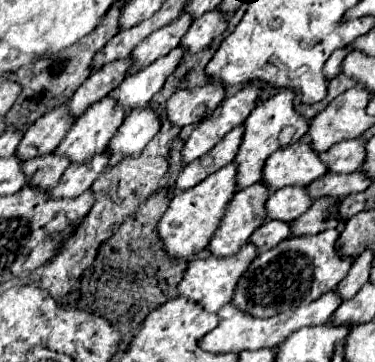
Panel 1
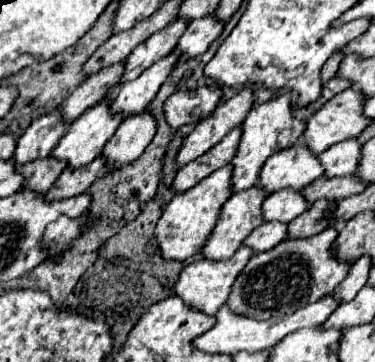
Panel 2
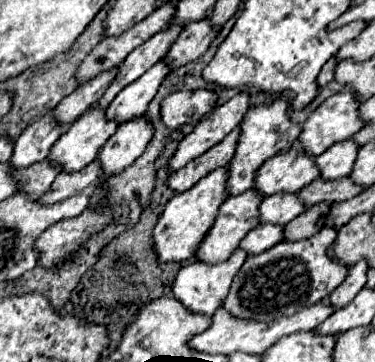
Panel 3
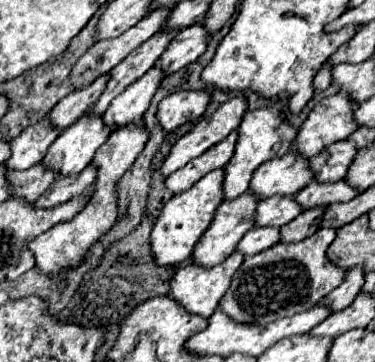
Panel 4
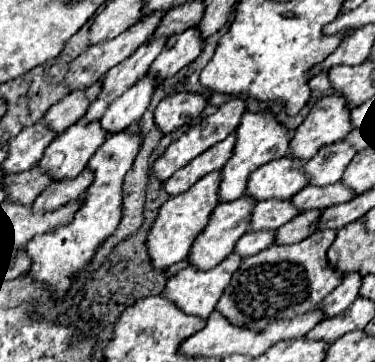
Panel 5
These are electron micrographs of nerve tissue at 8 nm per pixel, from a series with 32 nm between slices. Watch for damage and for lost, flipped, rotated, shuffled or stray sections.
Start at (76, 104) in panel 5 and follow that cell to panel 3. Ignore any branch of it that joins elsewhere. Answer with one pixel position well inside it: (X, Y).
(88, 94)

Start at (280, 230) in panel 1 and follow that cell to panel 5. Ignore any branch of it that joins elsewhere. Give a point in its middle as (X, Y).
(255, 241)

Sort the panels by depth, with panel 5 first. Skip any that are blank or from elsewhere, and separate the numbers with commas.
5, 4, 3, 2, 1

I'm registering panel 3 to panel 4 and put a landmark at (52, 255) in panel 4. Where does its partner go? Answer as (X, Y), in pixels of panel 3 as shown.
(52, 255)

